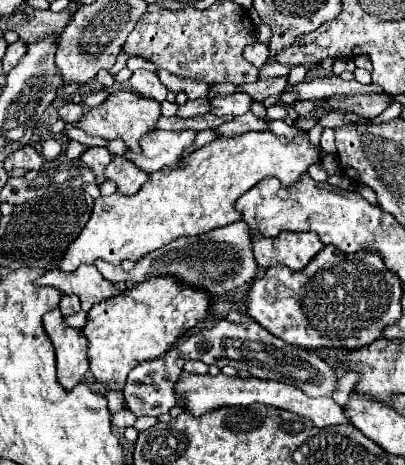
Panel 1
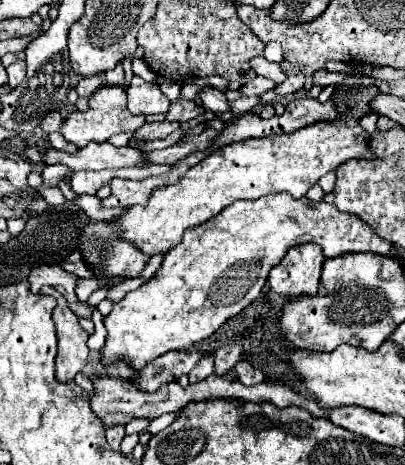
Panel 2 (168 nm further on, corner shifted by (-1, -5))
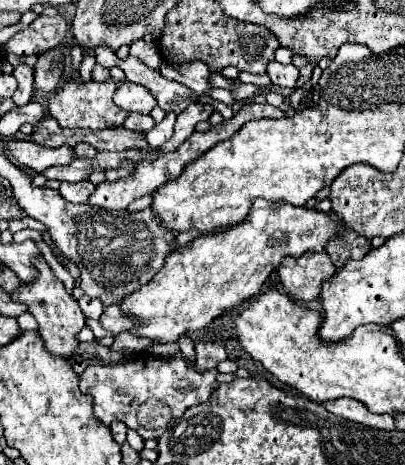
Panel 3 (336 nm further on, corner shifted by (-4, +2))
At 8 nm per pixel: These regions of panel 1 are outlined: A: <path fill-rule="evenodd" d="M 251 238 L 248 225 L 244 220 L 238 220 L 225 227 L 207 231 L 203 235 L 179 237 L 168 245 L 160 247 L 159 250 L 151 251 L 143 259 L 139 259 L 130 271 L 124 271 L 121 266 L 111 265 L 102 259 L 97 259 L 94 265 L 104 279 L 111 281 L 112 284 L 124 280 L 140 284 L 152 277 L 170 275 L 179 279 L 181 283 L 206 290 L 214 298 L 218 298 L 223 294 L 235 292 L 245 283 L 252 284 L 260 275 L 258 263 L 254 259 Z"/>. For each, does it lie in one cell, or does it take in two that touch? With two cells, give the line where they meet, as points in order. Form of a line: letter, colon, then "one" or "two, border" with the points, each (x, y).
A: one

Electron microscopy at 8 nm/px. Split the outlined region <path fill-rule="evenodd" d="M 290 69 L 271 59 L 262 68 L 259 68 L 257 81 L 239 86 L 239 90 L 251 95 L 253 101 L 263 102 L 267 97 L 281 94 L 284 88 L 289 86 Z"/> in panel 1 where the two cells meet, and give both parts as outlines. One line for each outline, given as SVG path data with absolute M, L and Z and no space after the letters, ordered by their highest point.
M274 59L269 60L262 68L259 68L260 79L270 79L275 77L286 77L289 75L291 68L275 62Z
M282 76L270 79L258 78L258 80L252 84L239 86L239 90L251 95L253 101L263 102L267 97L281 94L287 86L289 86L288 76Z

